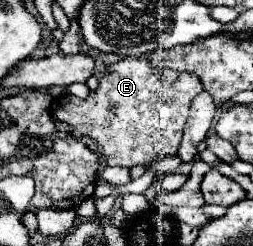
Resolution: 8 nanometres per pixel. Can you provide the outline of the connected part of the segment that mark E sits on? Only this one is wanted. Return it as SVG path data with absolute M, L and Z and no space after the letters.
M145 56L123 58L109 64L99 76L97 90L85 100L63 94L53 100L53 120L71 126L71 136L89 136L99 146L107 166L145 166L163 156L175 156L181 144L183 126L191 108L191 100L203 90L195 74L175 70L155 70Z

